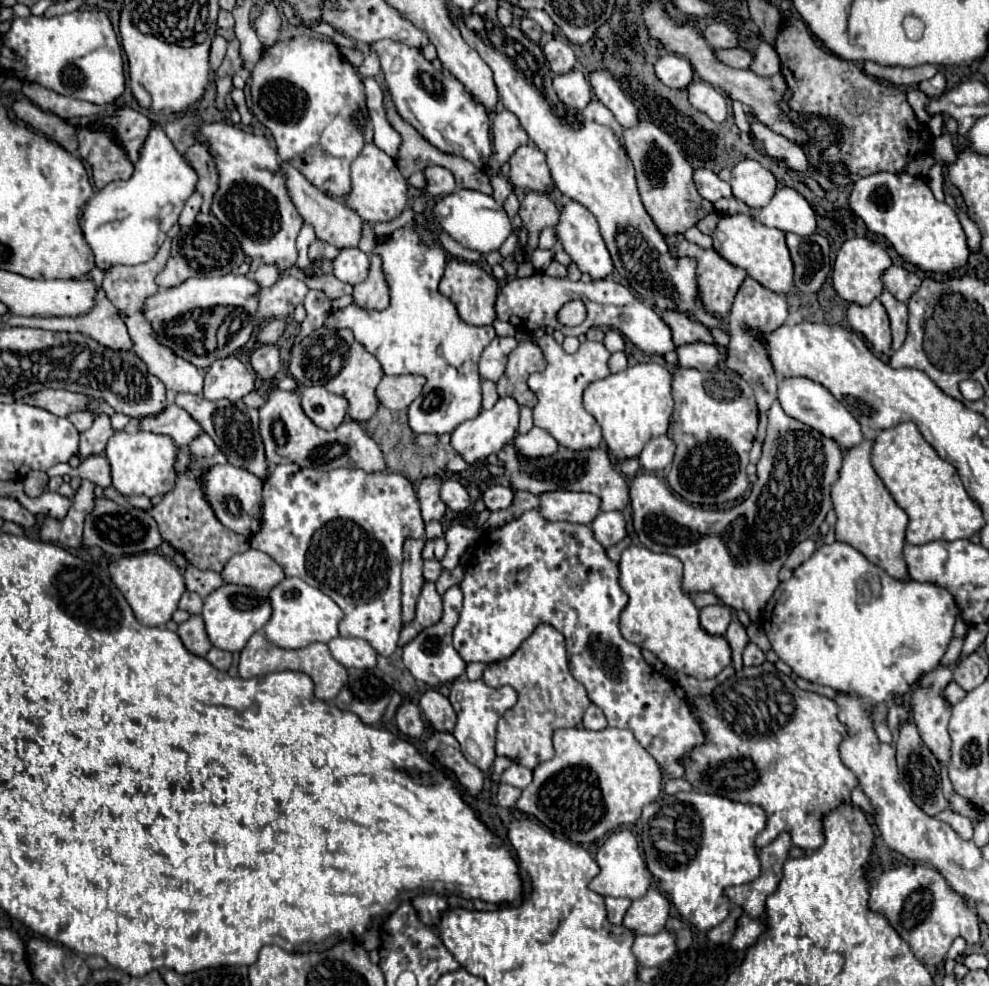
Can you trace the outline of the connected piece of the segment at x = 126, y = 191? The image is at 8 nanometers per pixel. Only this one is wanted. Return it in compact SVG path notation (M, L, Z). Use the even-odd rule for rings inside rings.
M154 122L134 164L134 174L128 180L116 180L96 192L80 218L86 242L90 244L96 266L108 270L114 264L148 262L162 246L166 232L178 222L186 198L196 190L198 174L174 148L164 134L160 122Z

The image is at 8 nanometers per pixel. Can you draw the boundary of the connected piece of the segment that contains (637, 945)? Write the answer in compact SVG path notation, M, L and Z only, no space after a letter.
M664 928L652 936L636 936L632 952L640 966L660 966L676 954L676 934Z

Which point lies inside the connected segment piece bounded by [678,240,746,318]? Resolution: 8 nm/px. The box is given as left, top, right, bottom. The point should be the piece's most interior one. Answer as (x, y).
(718, 280)

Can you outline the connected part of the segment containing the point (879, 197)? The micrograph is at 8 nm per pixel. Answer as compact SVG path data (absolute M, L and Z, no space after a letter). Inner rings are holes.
M874 172L852 184L848 204L850 210L866 222L870 232L882 234L906 262L926 272L950 272L968 260L970 250L954 208L946 202L938 202L922 178Z

